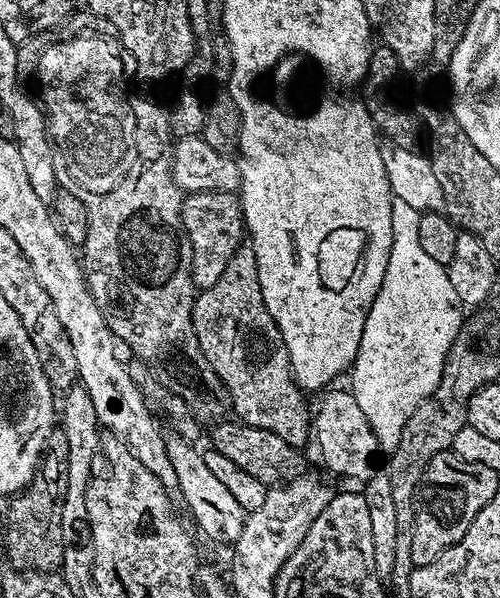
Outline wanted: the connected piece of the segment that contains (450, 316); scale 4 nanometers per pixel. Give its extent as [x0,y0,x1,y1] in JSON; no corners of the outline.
[348,198,464,452]

